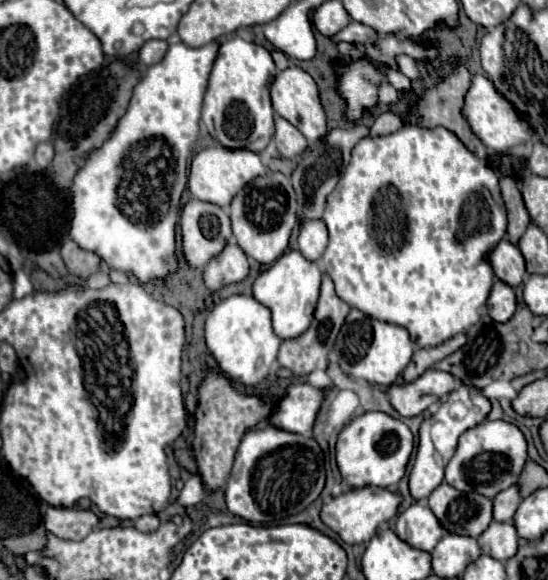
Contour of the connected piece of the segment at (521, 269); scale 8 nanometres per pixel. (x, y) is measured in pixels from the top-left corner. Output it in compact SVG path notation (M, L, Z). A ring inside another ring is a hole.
M501 239L497 243L497 247L487 255L487 261L493 273L509 287L517 287L519 283L523 283L527 275L525 259L521 259L521 251L517 251L517 245L509 243L507 239Z

